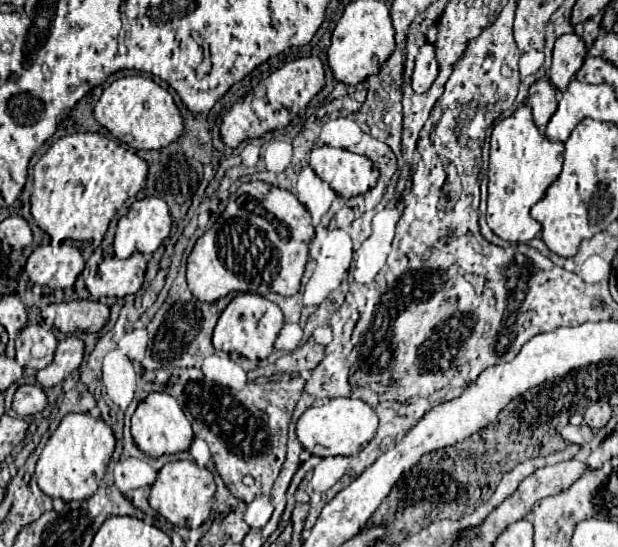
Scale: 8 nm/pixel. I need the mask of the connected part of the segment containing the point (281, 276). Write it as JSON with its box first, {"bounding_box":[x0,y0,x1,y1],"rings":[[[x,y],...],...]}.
{"bounding_box":[188,180,314,304],"rings":[[[260,180],[246,182],[230,196],[226,210],[220,214],[216,224],[204,236],[198,238],[188,258],[188,286],[200,302],[210,304],[228,296],[230,292],[252,292],[260,296],[276,292],[280,296],[294,296],[300,288],[300,278],[308,260],[308,244],[312,238],[314,226],[310,214],[308,210],[304,210],[300,200],[292,192],[270,186]]]}

